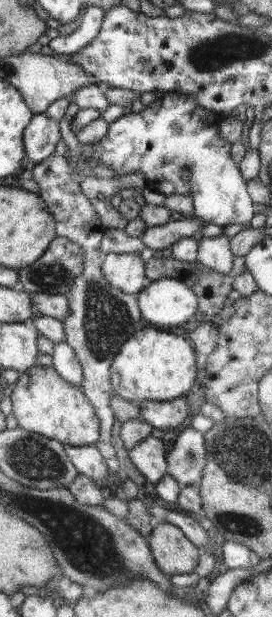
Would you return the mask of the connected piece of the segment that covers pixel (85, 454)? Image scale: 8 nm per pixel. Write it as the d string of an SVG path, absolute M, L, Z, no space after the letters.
M68 445L65 447L65 452L67 459L82 476L98 481L110 472L104 462L105 459L101 457L94 445L79 447Z

